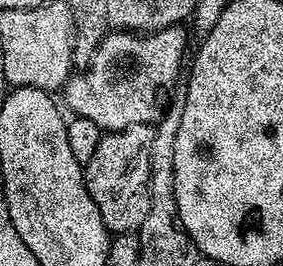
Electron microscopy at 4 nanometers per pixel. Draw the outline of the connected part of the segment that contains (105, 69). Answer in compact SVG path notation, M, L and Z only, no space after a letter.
M178 24L175 26L168 26L162 30L154 30L152 32L114 32L107 35L107 37L97 45L97 50L93 54L92 58L88 59L86 66L89 67L87 67L86 70L82 72L82 74L80 74L80 72L74 73L72 77L70 77L69 81L65 83L63 87L63 95L65 94L66 103L64 102L64 105L66 107L69 105L70 108L73 109L72 113L76 115L76 117L86 118L95 124L99 124L99 128L103 132L108 132L111 130L122 130L131 124L156 124L160 122L161 117L164 116L166 110L169 108L169 103L173 97L174 89L178 85L177 77L179 77L180 74L182 77L183 67L187 62L187 54L185 58L185 34L187 38L186 27L184 25Z

